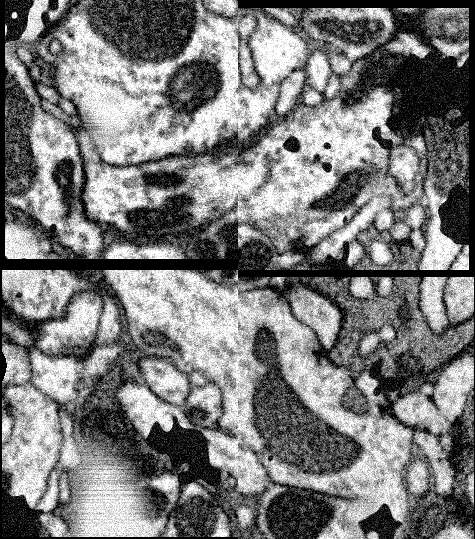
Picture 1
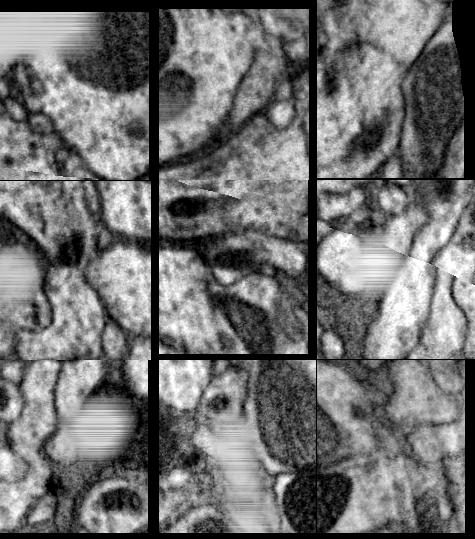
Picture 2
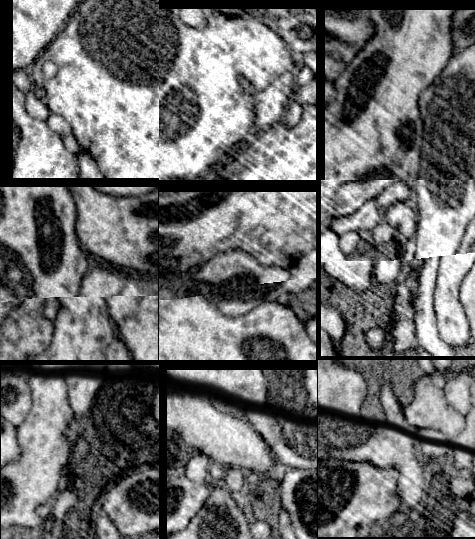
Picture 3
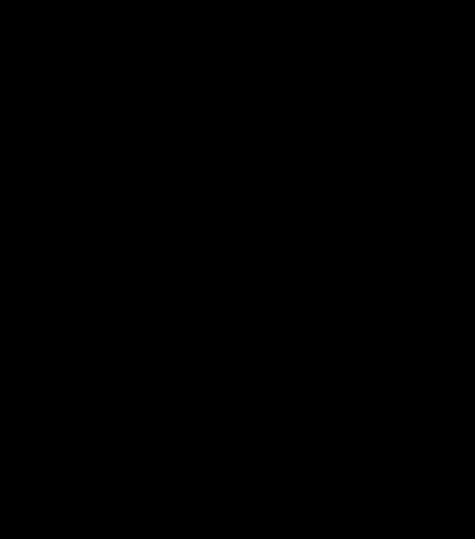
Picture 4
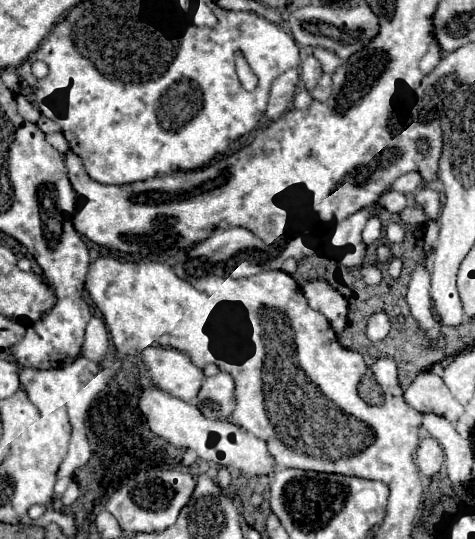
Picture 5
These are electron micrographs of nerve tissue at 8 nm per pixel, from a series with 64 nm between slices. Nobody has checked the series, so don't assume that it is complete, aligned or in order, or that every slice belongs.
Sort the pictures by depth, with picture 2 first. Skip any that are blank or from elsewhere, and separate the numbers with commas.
2, 3, 5, 1

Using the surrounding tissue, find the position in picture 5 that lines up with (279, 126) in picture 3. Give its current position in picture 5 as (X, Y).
(282, 119)

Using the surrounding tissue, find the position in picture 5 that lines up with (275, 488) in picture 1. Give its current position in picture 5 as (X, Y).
(288, 472)

